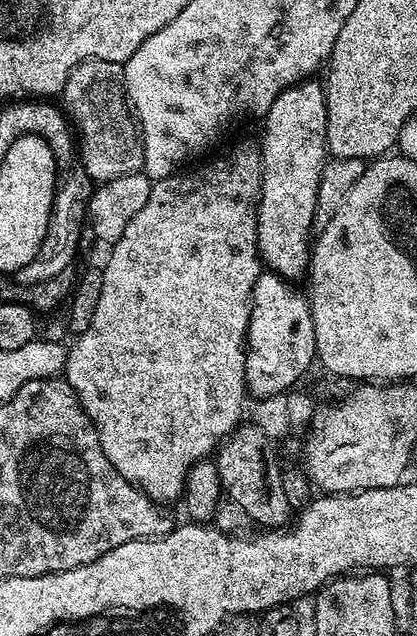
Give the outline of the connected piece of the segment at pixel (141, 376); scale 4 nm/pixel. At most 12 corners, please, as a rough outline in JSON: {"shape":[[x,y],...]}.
{"shape":[[259,147],[151,185],[64,380],[151,502],[240,426]]}

